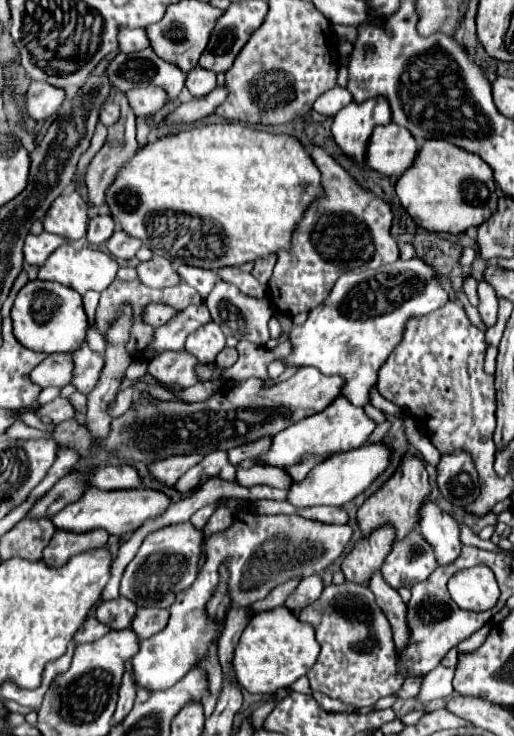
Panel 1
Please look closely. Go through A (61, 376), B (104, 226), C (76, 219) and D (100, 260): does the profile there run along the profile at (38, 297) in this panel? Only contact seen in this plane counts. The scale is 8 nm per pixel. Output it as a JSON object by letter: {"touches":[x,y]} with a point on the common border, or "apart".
{"A":{"touches":[59,351]},"B":"apart","C":"apart","D":{"touches":[62,284]}}

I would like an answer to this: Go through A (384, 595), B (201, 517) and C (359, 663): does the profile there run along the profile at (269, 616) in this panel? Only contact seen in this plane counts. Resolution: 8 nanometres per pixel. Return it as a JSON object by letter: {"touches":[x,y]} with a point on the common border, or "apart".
{"A":"apart","B":"apart","C":{"touches":[315,638]}}

